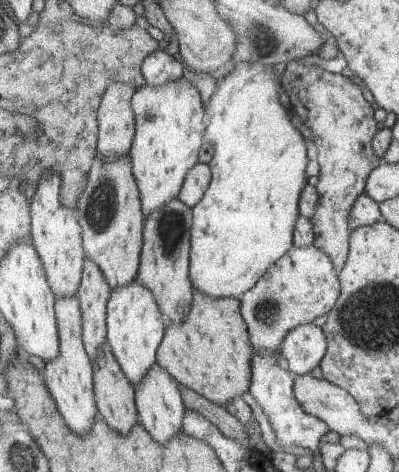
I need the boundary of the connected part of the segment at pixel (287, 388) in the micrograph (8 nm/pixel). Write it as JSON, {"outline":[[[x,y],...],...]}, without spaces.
{"outline":[[[254,351],[252,361],[252,380],[249,391],[265,414],[275,432],[278,443],[284,448],[299,445],[310,451],[321,447],[322,437],[330,431],[328,423],[308,413],[294,393],[295,374],[286,367],[279,353],[274,351]]]}

